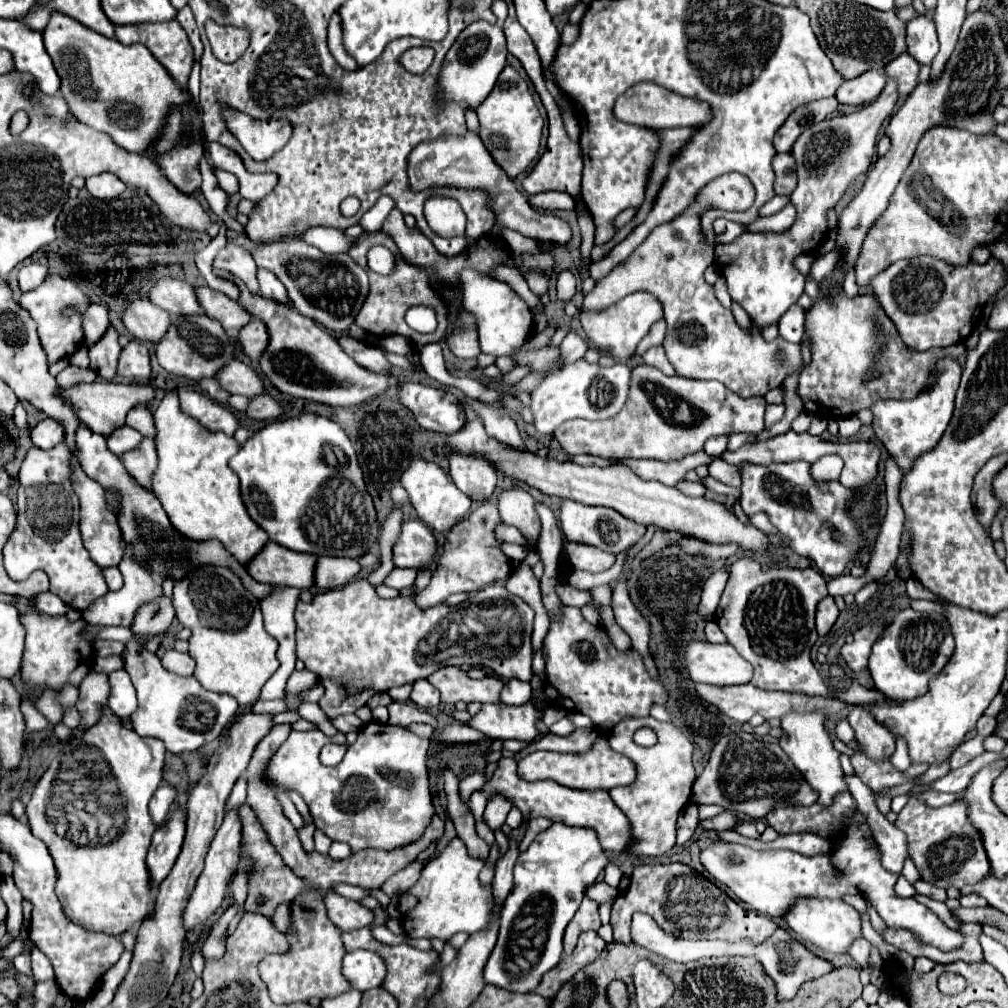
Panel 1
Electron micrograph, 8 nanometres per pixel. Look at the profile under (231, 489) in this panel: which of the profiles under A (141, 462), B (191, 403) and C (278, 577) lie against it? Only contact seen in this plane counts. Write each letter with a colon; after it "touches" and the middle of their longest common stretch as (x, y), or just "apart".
A: touches (156, 467)
B: touches (198, 421)
C: touches (257, 554)

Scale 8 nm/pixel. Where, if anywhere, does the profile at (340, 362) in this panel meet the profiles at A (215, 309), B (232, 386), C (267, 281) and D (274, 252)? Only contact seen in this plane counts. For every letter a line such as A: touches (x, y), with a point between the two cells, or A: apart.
A: touches (245, 308)
B: touches (260, 372)
C: touches (274, 298)
D: touches (311, 318)

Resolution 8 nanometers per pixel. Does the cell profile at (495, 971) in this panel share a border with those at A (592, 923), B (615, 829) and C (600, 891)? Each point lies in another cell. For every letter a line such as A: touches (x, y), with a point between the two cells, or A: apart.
A: touches (568, 923)
B: touches (586, 826)
C: touches (588, 887)

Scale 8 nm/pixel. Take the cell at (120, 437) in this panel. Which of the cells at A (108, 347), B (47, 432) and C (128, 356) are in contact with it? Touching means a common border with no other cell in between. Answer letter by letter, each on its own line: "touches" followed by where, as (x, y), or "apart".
A: apart
B: apart
C: apart

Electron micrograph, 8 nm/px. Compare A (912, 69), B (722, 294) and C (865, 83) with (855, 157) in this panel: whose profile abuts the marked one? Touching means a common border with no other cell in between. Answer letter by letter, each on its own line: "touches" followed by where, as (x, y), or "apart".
A: touches (897, 91)
B: touches (727, 286)
C: touches (879, 95)

